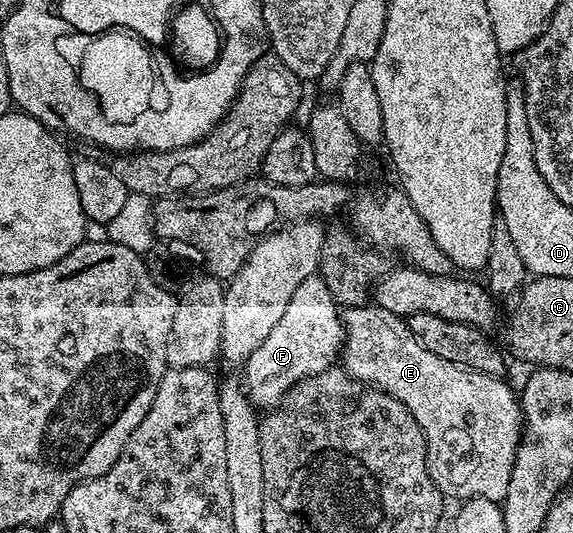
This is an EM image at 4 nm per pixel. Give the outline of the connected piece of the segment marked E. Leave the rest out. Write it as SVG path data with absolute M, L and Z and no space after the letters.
M368 304L348 306L342 311L343 349L341 366L357 380L375 386L381 392L401 400L405 408L417 420L427 445L427 471L437 484L437 488L448 499L484 498L502 503L505 492L509 492L509 478L513 476L513 464L517 456L519 442L523 438L523 408L518 393L511 391L502 377L482 374L476 370L466 370L464 366L441 360L434 352L429 352L425 344L413 336L406 321L400 315L385 308Z

